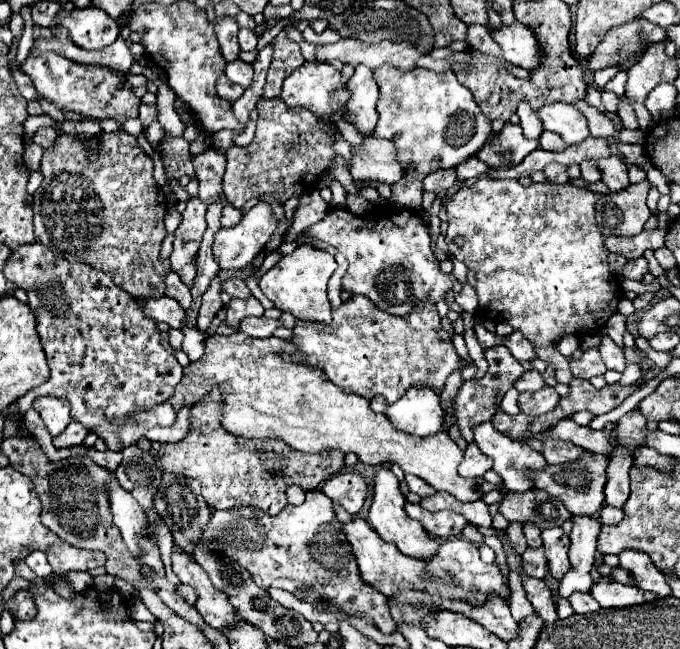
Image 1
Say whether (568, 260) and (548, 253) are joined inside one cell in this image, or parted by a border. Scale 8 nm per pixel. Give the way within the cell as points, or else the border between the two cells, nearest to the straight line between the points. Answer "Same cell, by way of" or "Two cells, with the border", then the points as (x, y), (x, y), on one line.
Same cell, by way of (558, 252)

